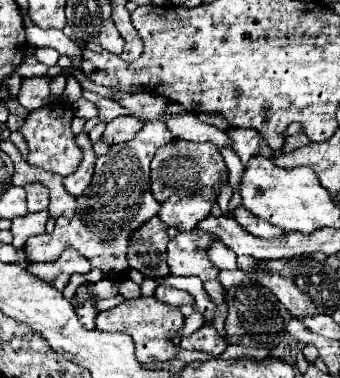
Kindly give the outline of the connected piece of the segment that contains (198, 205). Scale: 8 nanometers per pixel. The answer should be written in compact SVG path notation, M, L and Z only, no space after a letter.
M203 189L199 195L189 197L169 197L161 203L159 219L167 227L175 227L177 231L191 231L195 229L197 221L207 217L211 213L211 205L215 203L213 189Z

